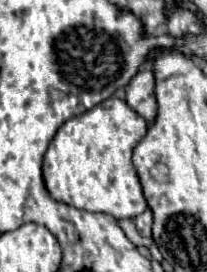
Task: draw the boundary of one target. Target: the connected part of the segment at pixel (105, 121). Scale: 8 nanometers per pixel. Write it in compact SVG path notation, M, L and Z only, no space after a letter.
M115 97L71 117L57 131L43 159L43 179L49 195L83 211L107 213L115 219L137 217L147 209L147 201L131 163L131 153L145 133L145 119Z

